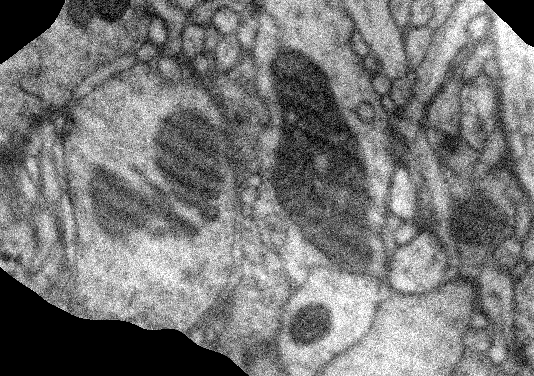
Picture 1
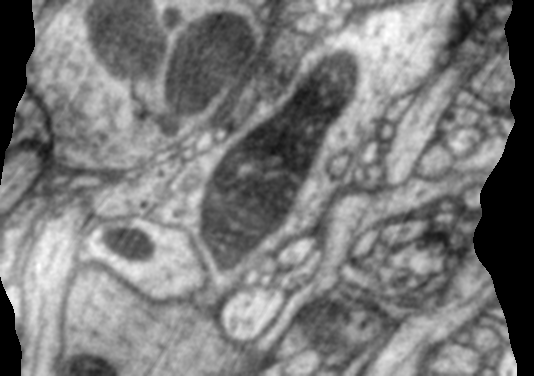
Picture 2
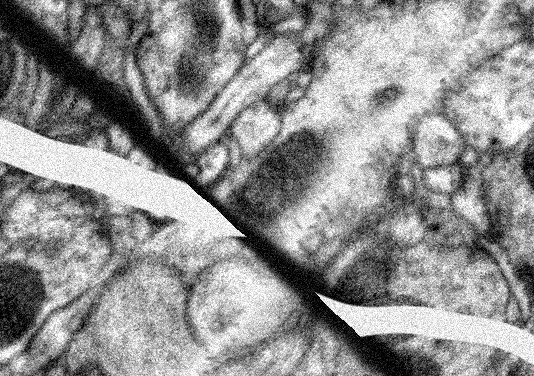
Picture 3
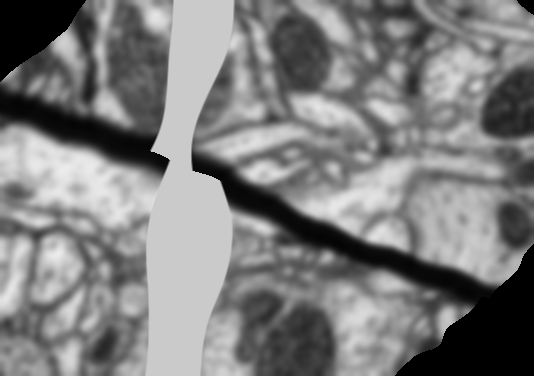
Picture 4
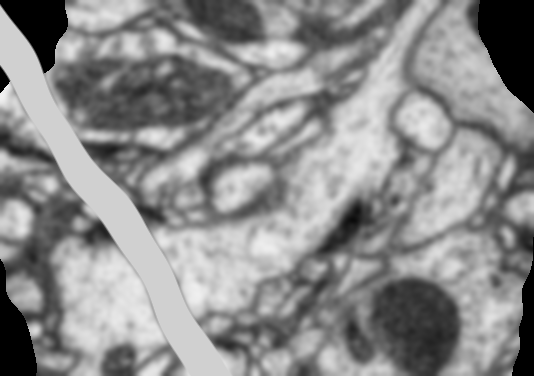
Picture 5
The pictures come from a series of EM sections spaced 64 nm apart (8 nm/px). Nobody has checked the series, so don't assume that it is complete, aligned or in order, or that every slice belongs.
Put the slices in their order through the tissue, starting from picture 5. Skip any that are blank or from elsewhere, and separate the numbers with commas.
5, 4, 3, 2, 1

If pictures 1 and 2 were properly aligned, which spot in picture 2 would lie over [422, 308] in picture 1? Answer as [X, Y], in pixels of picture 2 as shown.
[217, 345]

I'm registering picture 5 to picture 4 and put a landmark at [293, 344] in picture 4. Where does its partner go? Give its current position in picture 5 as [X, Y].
[396, 310]

